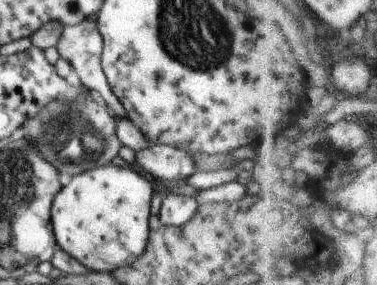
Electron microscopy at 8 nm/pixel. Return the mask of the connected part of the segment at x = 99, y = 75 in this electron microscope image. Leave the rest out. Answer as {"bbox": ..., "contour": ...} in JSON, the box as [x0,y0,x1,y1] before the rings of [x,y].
{"bbox":[55,18,128,119],"contour":[[[86,18],[81,23],[65,26],[61,38],[55,47],[57,48],[60,57],[64,58],[64,60],[68,60],[73,66],[73,70],[77,73],[84,88],[93,92],[101,102],[108,105],[109,110],[118,119],[128,118],[126,109],[122,106],[118,97],[112,92],[106,75],[104,74],[101,65],[103,38],[94,19]]]}

